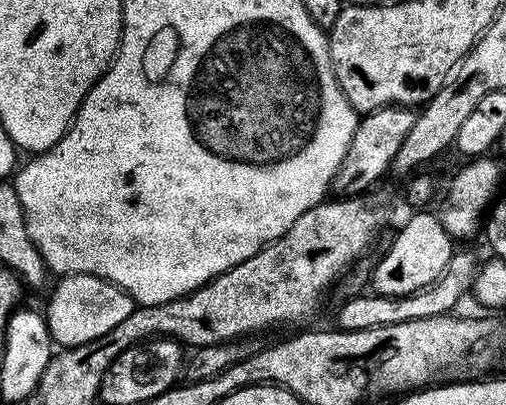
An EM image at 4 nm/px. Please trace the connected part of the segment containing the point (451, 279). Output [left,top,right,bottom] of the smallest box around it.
[336,251,479,332]

